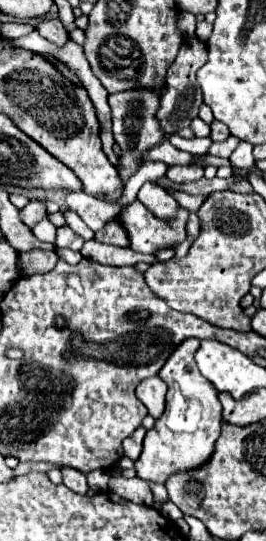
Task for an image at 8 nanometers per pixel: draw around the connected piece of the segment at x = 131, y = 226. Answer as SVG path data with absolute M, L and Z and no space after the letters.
M136 199L120 211L118 221L130 239L130 249L138 253L156 253L166 247L178 247L186 239L188 217L190 211L178 207L174 219L154 219Z

